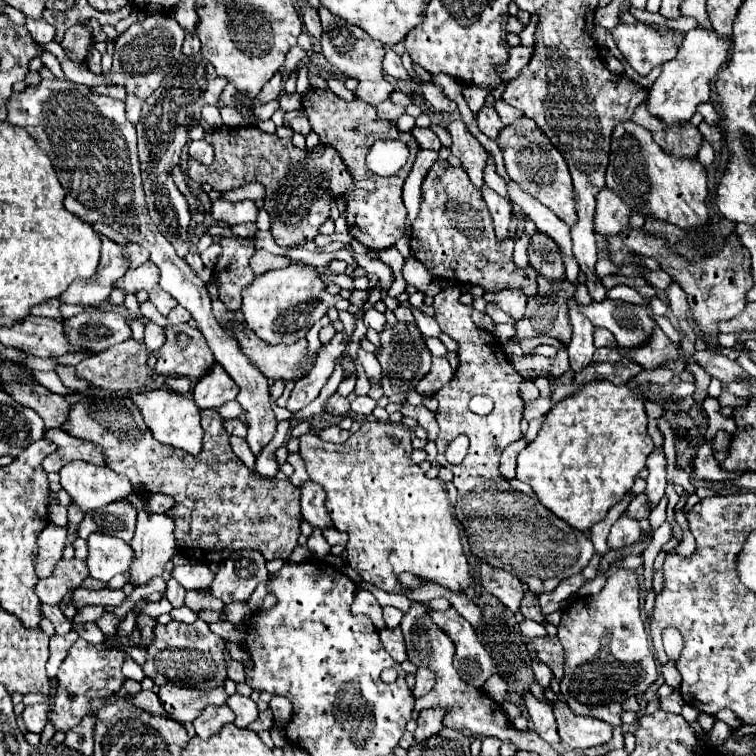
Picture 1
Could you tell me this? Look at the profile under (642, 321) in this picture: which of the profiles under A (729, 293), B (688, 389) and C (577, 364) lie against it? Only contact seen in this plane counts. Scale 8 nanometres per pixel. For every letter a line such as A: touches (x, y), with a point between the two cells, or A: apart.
A: apart
B: apart
C: touches (584, 316)

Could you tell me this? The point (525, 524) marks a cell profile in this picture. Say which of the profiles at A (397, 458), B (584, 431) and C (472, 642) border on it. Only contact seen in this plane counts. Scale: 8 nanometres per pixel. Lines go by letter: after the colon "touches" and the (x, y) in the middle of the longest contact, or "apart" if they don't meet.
A: touches (457, 519)
B: touches (557, 516)
C: apart

